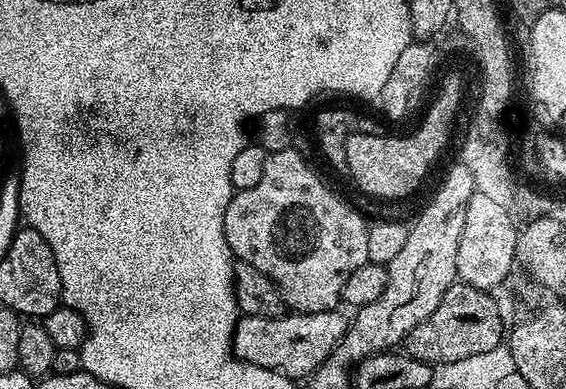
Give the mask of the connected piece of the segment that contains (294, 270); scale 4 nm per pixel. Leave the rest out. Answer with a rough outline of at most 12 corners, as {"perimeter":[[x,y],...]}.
{"perimeter":[[296,148],[224,217],[301,314],[341,305],[369,223]]}

